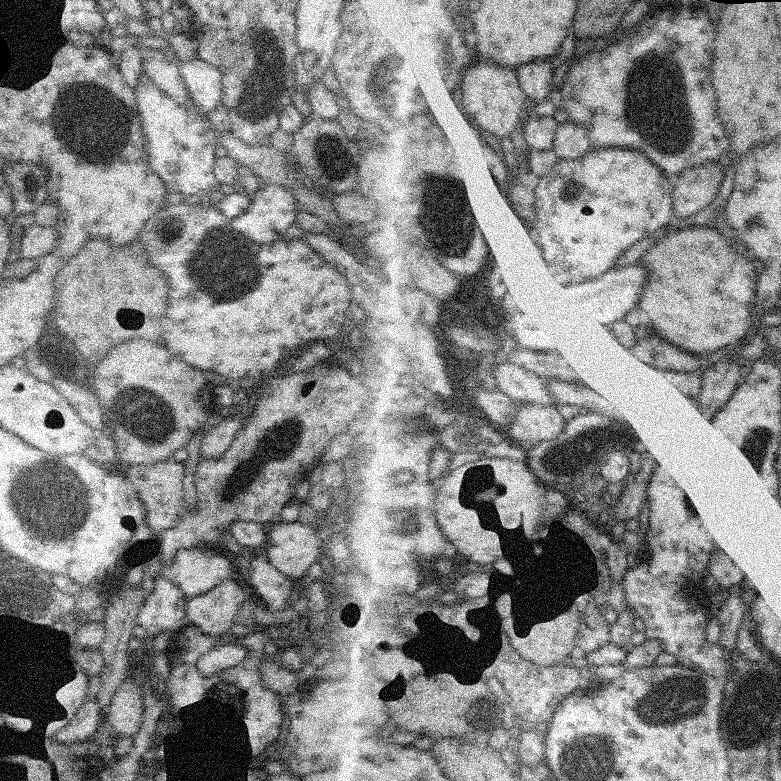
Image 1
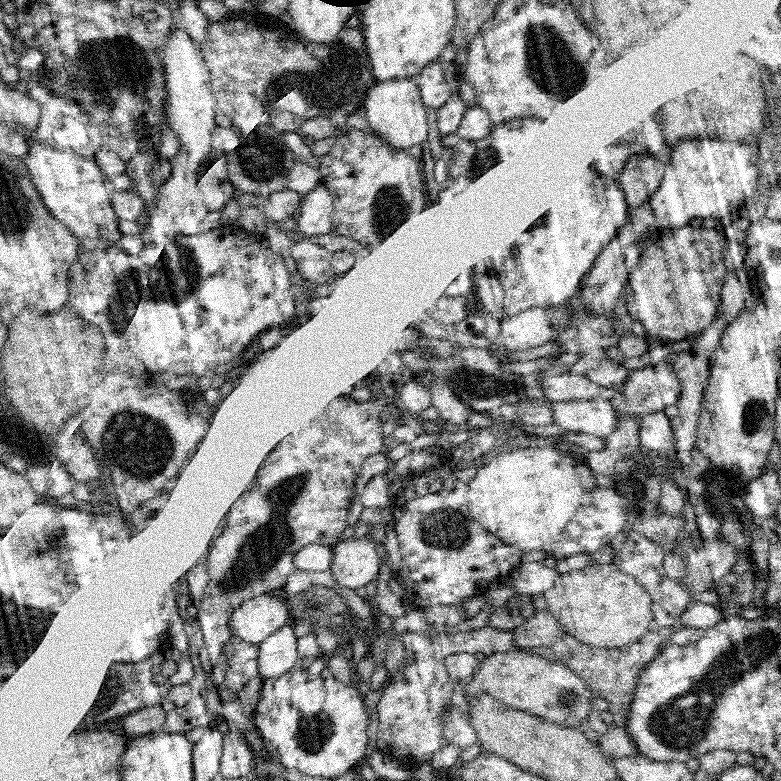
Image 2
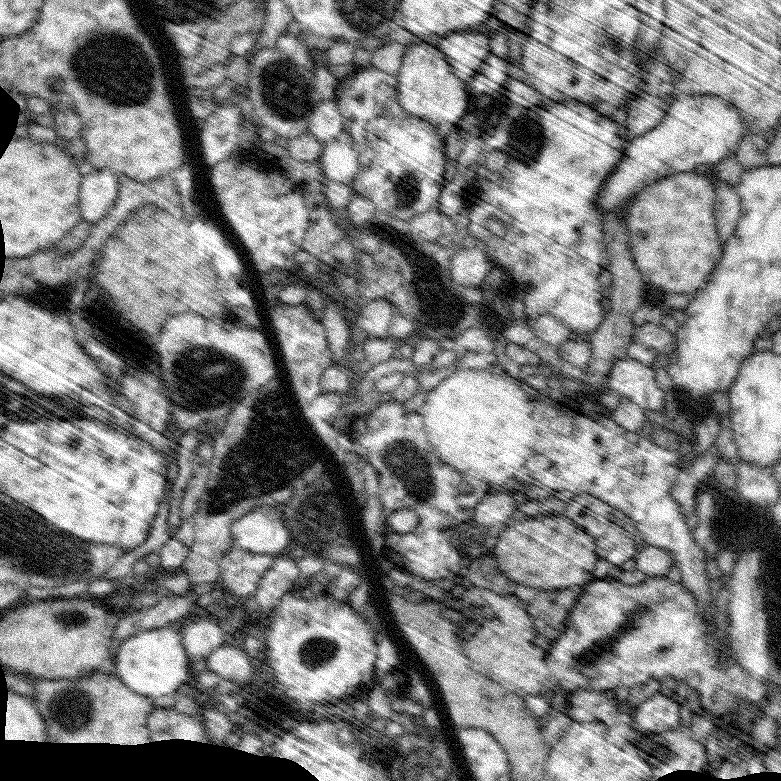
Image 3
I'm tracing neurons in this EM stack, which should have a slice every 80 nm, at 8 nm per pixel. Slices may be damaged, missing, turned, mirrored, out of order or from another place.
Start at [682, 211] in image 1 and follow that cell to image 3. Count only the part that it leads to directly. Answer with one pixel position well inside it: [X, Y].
[647, 111]

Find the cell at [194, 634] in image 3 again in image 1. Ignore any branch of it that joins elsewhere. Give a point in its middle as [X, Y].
[84, 726]

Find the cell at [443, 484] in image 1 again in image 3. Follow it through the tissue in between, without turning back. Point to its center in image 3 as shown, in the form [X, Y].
[481, 423]

